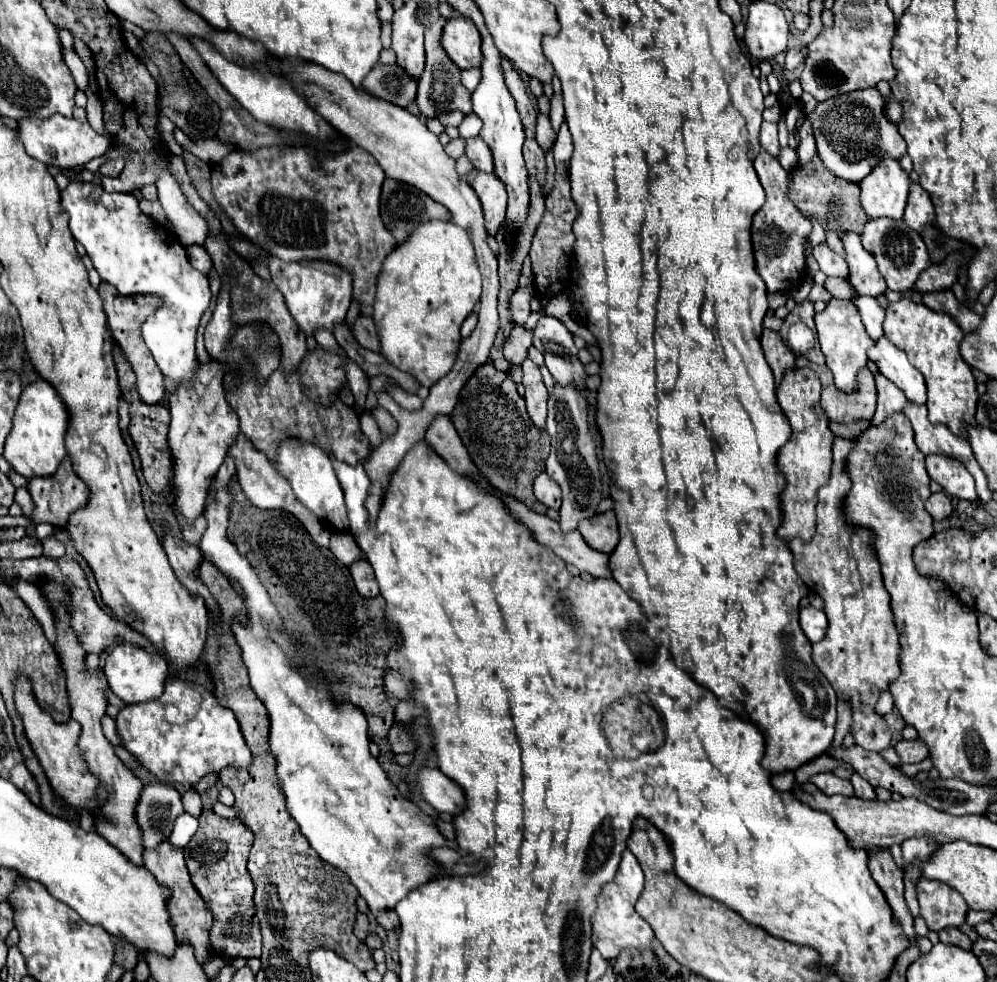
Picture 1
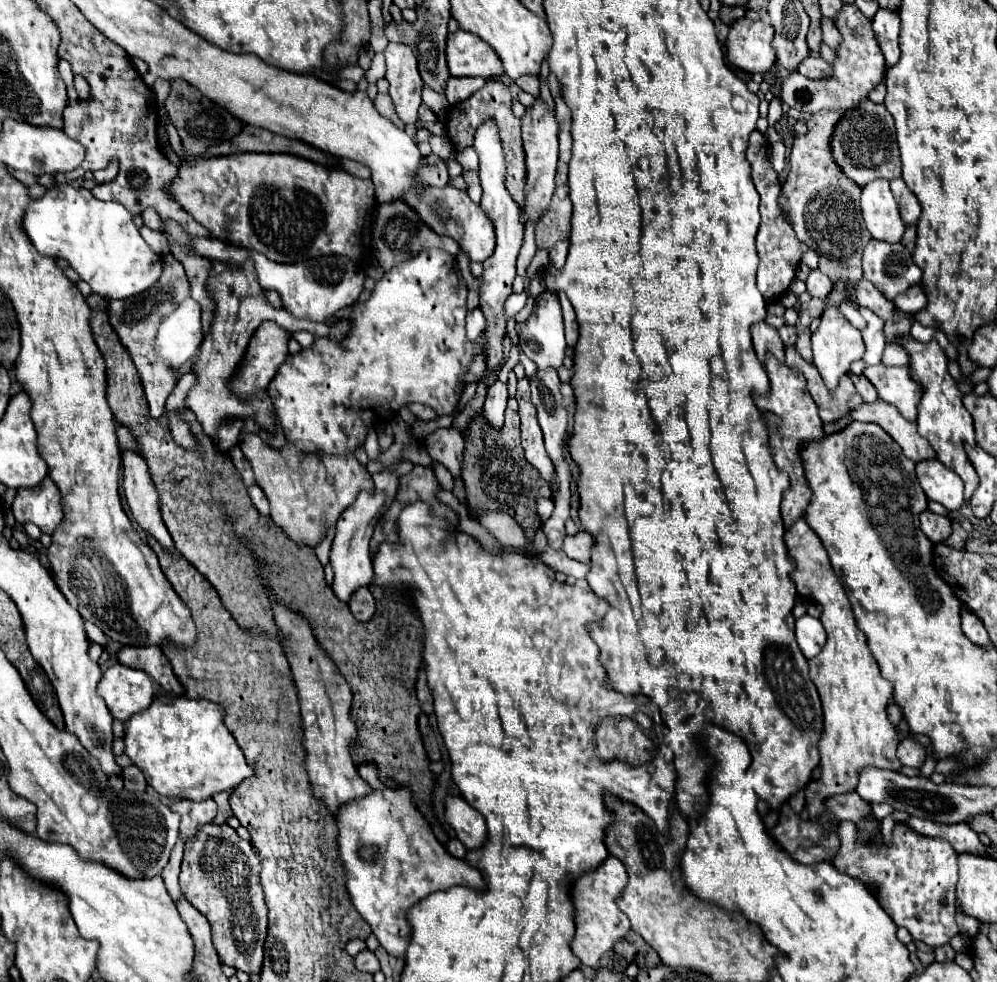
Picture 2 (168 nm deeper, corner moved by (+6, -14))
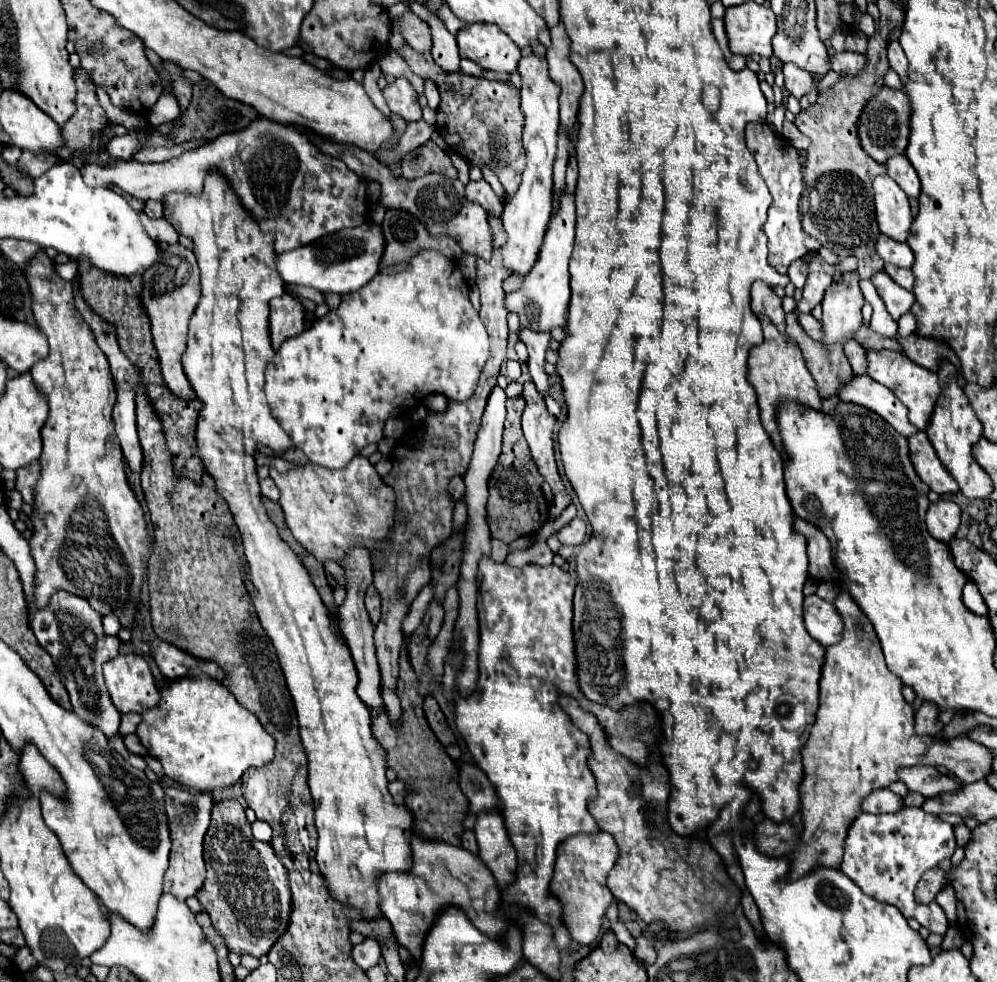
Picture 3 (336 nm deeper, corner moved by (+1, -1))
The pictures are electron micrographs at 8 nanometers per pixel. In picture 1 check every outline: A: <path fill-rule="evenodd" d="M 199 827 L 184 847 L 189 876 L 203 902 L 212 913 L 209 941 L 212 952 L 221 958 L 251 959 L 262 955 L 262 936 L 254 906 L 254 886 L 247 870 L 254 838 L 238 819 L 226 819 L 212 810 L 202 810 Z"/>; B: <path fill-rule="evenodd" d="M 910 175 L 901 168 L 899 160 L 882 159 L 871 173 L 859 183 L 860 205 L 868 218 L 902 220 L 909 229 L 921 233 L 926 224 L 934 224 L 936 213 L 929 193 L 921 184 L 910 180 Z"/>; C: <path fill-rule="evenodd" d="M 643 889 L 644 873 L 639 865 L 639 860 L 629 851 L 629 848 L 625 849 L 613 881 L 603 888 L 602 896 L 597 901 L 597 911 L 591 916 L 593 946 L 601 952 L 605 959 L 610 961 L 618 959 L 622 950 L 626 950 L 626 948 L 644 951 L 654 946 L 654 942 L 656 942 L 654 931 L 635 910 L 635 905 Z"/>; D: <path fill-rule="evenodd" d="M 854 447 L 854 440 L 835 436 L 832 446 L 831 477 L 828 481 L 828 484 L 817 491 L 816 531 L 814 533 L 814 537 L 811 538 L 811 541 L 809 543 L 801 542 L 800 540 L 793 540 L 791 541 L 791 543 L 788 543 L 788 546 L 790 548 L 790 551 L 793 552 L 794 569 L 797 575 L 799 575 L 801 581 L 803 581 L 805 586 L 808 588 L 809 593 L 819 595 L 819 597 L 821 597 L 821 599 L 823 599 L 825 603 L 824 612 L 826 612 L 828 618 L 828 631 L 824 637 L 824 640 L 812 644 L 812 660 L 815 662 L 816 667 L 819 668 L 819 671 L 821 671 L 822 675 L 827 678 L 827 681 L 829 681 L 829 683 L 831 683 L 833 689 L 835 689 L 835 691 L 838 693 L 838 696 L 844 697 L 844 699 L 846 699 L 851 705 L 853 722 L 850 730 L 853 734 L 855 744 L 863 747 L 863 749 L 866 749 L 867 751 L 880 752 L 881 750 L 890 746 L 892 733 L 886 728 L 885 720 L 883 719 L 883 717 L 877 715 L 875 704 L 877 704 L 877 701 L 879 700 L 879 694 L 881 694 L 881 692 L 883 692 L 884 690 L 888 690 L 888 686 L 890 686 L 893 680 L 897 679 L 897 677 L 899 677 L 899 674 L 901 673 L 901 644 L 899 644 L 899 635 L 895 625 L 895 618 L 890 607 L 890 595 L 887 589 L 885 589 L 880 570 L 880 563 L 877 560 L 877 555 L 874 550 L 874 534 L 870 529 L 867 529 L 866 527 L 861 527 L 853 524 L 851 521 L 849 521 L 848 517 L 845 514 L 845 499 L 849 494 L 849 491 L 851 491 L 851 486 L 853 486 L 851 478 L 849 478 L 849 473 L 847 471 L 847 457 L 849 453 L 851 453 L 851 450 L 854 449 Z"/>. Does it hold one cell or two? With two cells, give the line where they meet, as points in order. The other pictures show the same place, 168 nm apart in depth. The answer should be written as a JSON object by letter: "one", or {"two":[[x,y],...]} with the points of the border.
{"A":"one","B":{"two":[[911,181],[907,200],[902,219]]},"C":"one","D":"one"}

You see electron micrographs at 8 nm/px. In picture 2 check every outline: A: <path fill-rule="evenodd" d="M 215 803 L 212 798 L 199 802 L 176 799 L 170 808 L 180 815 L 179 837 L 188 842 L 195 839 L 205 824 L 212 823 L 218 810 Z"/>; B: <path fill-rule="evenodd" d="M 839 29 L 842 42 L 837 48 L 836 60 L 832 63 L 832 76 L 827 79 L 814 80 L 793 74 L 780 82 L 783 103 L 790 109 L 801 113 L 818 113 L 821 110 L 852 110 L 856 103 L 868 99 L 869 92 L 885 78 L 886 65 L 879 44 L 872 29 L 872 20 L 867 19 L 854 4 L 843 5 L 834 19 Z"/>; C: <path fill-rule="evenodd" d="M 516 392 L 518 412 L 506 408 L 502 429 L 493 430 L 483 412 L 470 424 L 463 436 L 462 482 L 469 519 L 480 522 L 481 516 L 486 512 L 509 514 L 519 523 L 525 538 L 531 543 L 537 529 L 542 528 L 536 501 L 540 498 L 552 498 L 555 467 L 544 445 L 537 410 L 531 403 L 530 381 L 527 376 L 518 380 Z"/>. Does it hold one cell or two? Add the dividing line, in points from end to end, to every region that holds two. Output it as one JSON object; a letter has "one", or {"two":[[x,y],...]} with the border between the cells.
{"A":"one","B":"one","C":{"two":[[518,412],[519,438],[524,456],[552,491]]}}

